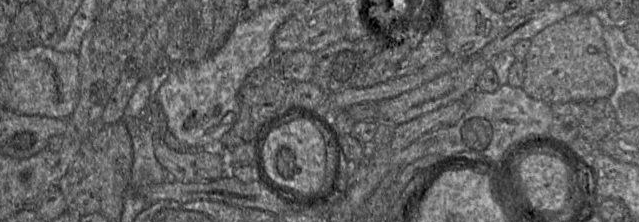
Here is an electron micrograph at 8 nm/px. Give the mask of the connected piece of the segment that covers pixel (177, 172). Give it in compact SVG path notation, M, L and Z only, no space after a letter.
M154 134L154 151L158 162L173 180L190 182L208 182L224 175L222 154L189 149L178 152L171 149L163 139Z

